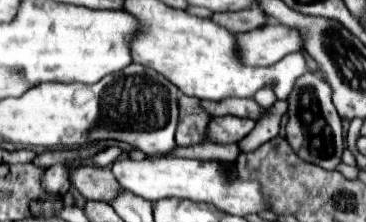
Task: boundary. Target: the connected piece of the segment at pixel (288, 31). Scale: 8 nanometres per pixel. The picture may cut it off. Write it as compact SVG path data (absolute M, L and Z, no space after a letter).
M273 22L267 28L239 34L239 48L243 48L243 64L271 66L291 52L301 52L305 44L299 28Z

